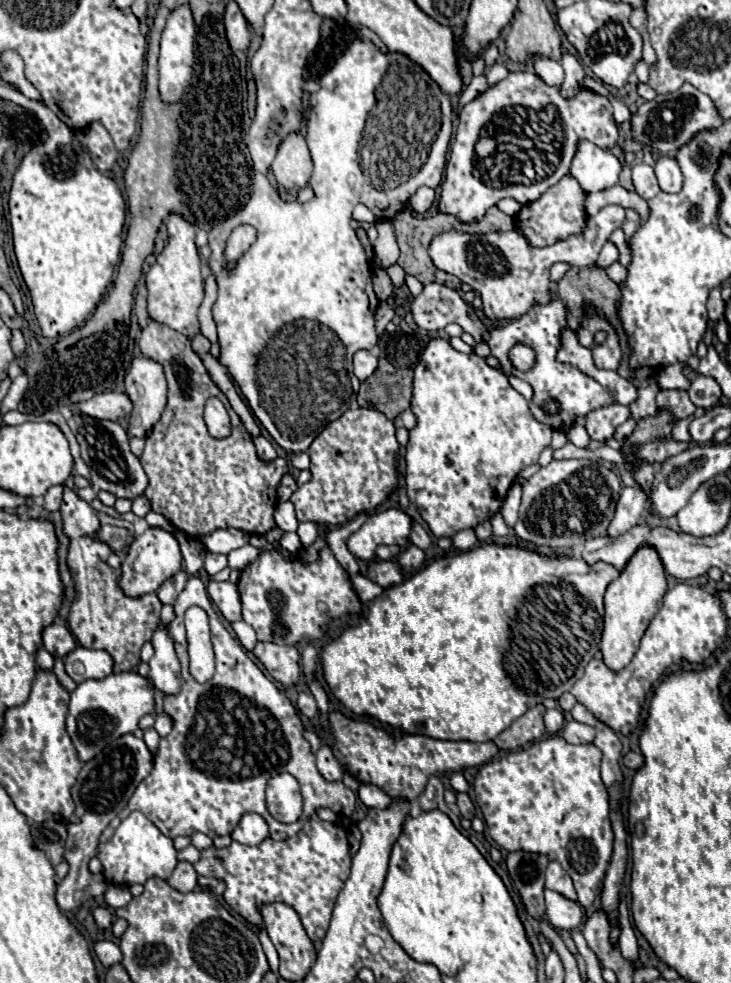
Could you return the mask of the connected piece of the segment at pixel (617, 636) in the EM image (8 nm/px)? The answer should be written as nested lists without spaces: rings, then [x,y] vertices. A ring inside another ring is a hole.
[[[644,546],[632,556],[626,570],[620,574],[620,578],[616,578],[608,586],[606,596],[604,596],[606,614],[604,614],[604,630],[602,630],[602,640],[600,640],[600,652],[602,652],[604,664],[610,670],[620,672],[632,662],[632,658],[640,646],[642,634],[646,632],[652,616],[660,610],[664,592],[666,592],[664,566],[658,558],[656,550]]]

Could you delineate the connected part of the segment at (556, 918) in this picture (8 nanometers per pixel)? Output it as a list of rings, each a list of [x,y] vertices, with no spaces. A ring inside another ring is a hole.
[[[544,890],[544,898],[546,898],[546,918],[554,928],[574,930],[582,924],[584,910],[578,902],[572,902],[560,896],[560,892],[552,890]]]

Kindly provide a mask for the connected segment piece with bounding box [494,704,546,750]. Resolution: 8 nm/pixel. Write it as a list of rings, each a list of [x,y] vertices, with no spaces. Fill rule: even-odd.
[[[542,704],[530,708],[524,716],[520,716],[516,722],[512,722],[510,728],[506,728],[500,736],[494,738],[494,744],[500,750],[516,750],[522,748],[534,740],[538,740],[540,736],[546,734],[546,726],[544,726],[544,716],[546,708]]]

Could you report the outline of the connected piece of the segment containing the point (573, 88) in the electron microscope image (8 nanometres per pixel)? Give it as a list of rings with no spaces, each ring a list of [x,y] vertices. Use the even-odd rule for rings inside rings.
[[[564,52],[560,64],[564,66],[564,72],[566,72],[566,78],[560,86],[560,94],[562,96],[576,96],[576,92],[582,92],[586,90],[584,86],[584,78],[586,78],[586,72],[582,68],[582,64],[568,52]]]

